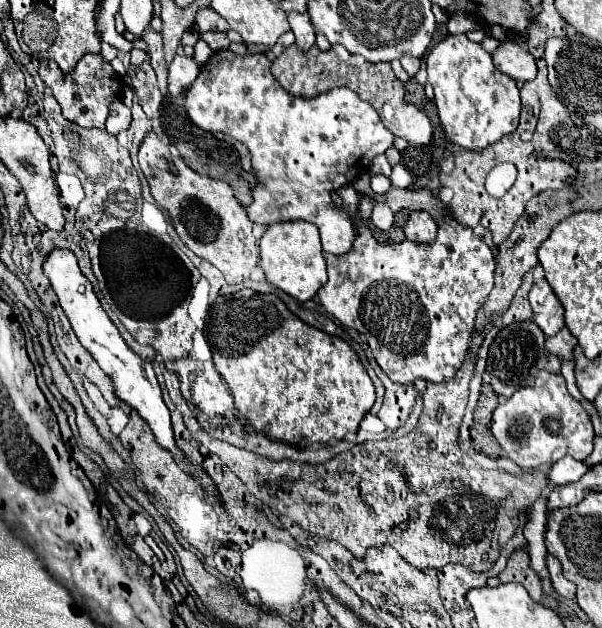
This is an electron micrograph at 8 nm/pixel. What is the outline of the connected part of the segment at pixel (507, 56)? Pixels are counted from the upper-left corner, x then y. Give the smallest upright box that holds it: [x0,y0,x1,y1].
[492,40,536,82]

